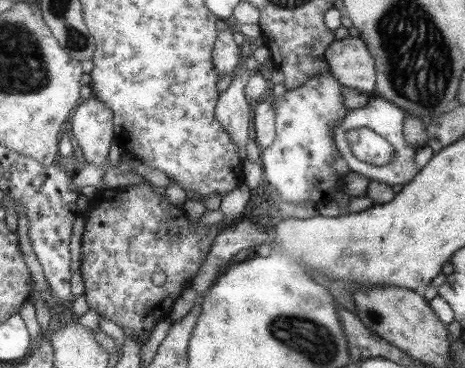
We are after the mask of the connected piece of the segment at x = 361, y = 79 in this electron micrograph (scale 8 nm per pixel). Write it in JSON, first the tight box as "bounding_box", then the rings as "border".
{"bounding_box":[324,36,378,92],"border":[[[348,36],[330,43],[324,61],[330,65],[331,75],[345,87],[362,92],[378,86],[375,58],[360,38]]]}

